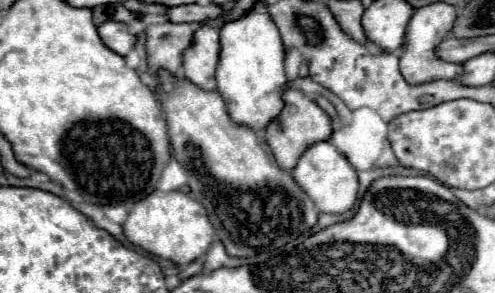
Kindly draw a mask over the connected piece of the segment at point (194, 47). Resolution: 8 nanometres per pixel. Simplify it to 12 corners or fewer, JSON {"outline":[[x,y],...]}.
{"outline":[[202,25],[184,51],[182,73],[204,91],[216,89],[220,33]]}

